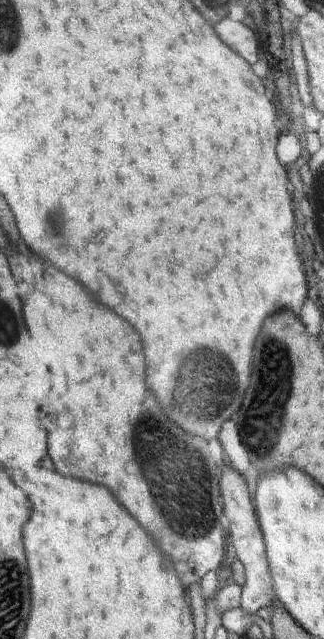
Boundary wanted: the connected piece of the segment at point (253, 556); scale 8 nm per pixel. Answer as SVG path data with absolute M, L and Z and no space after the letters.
M225 462L224 465L226 465L226 469L221 471L222 477L220 477L223 490L224 515L230 529L234 553L244 565L246 572L246 582L241 589L241 605L244 611L248 611L248 613L256 614L260 609L273 611L276 599L269 574L265 541L257 515L254 512L252 499L248 493L247 481L242 474L239 474L230 466L230 463Z

